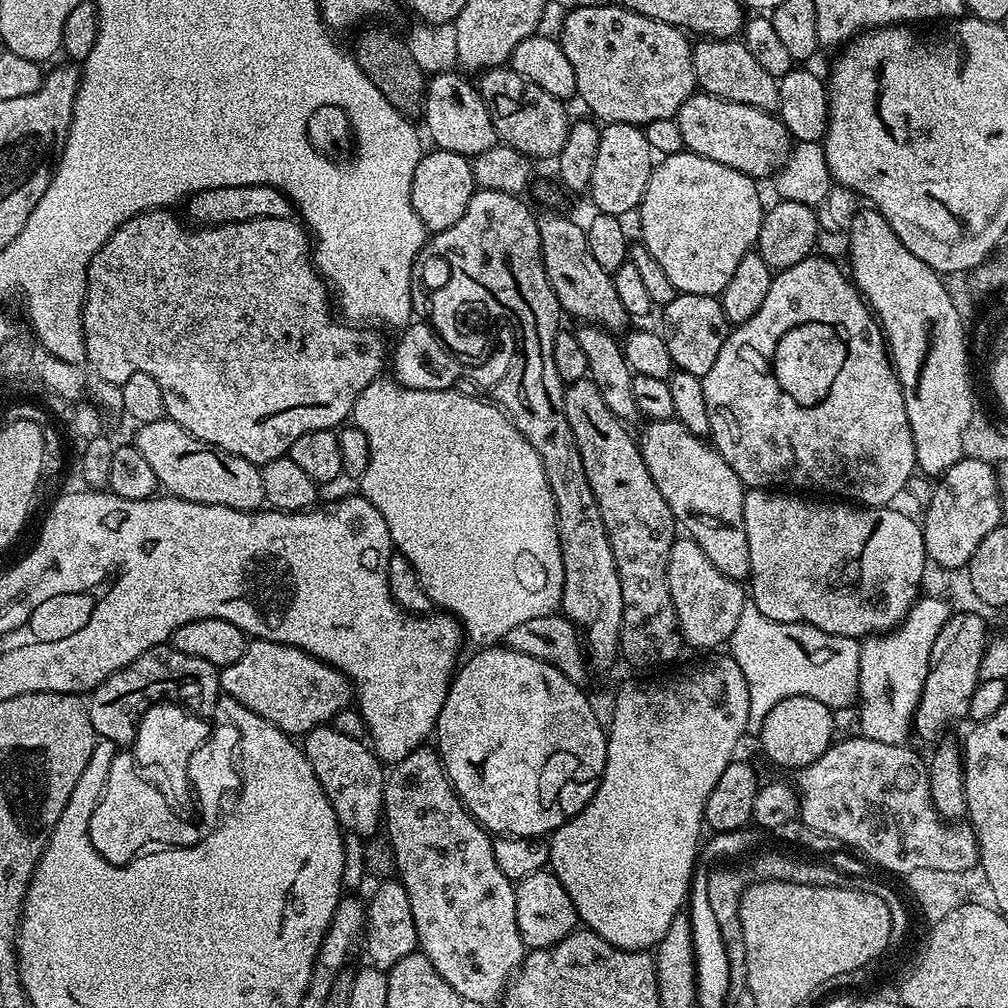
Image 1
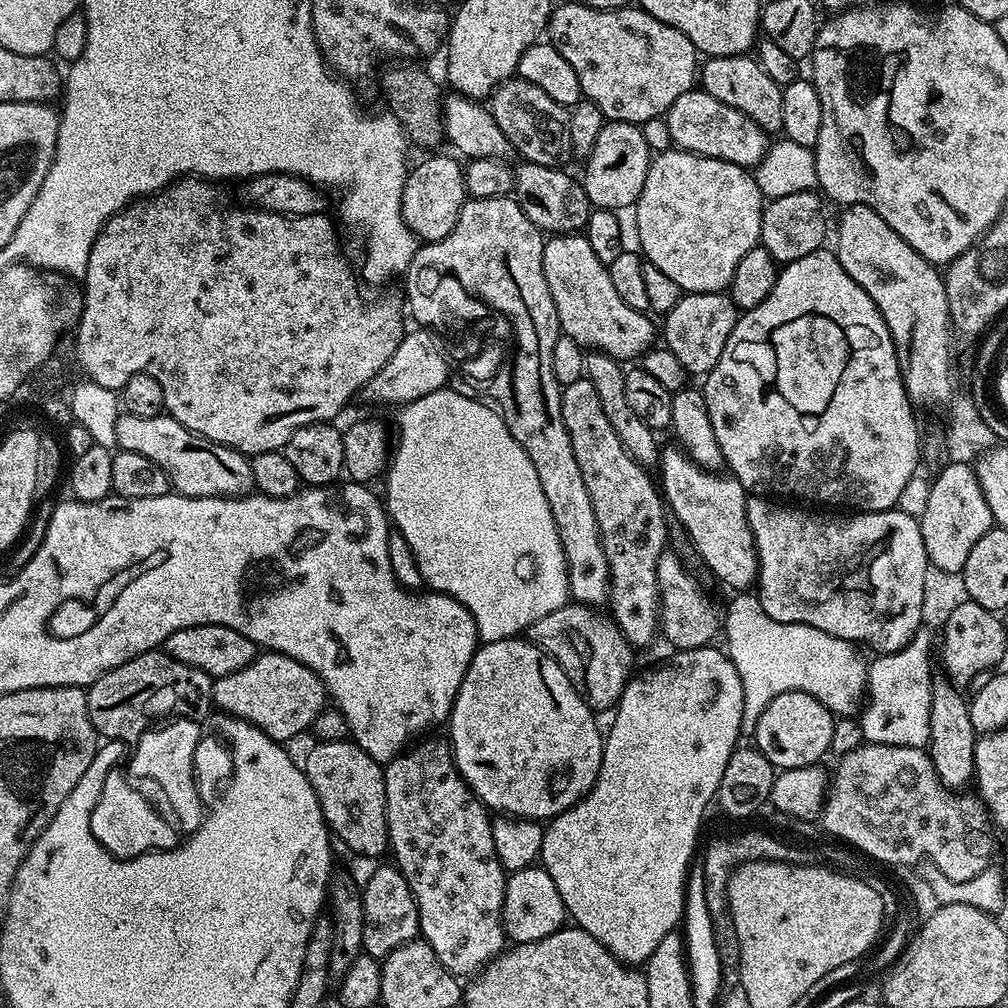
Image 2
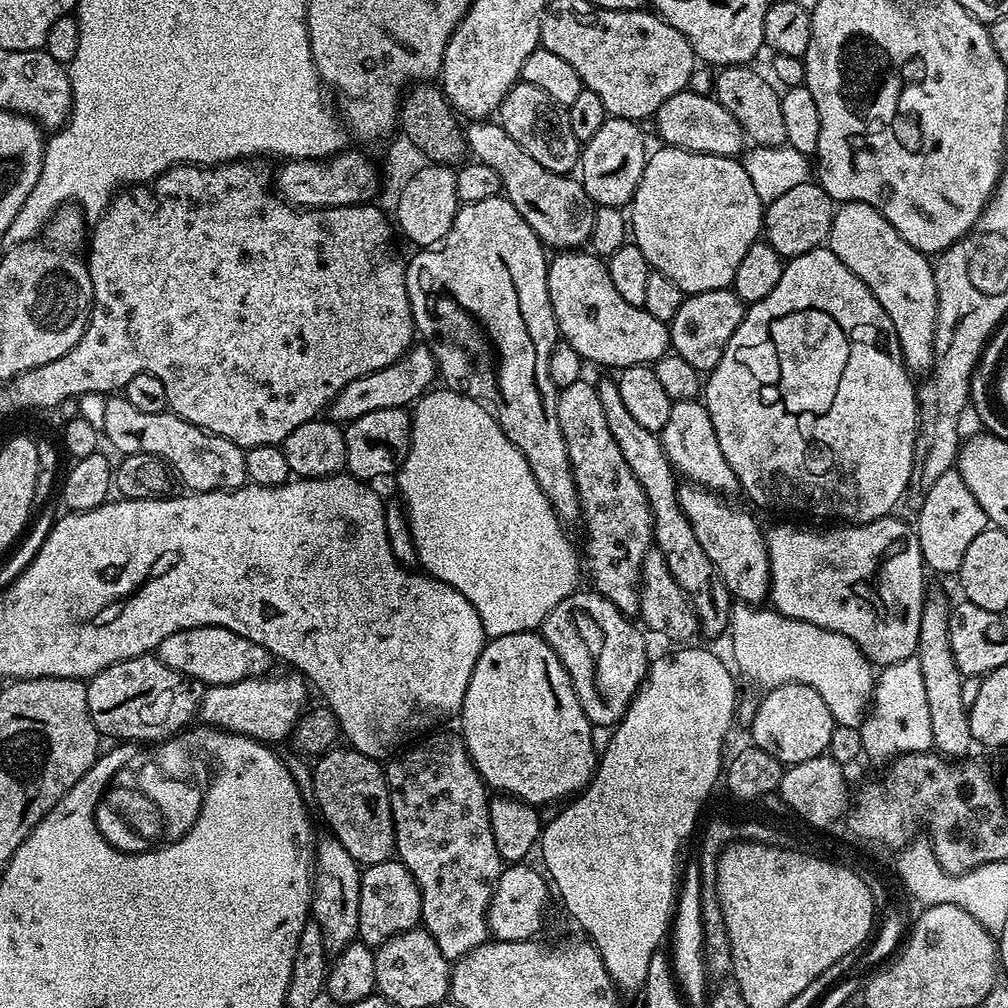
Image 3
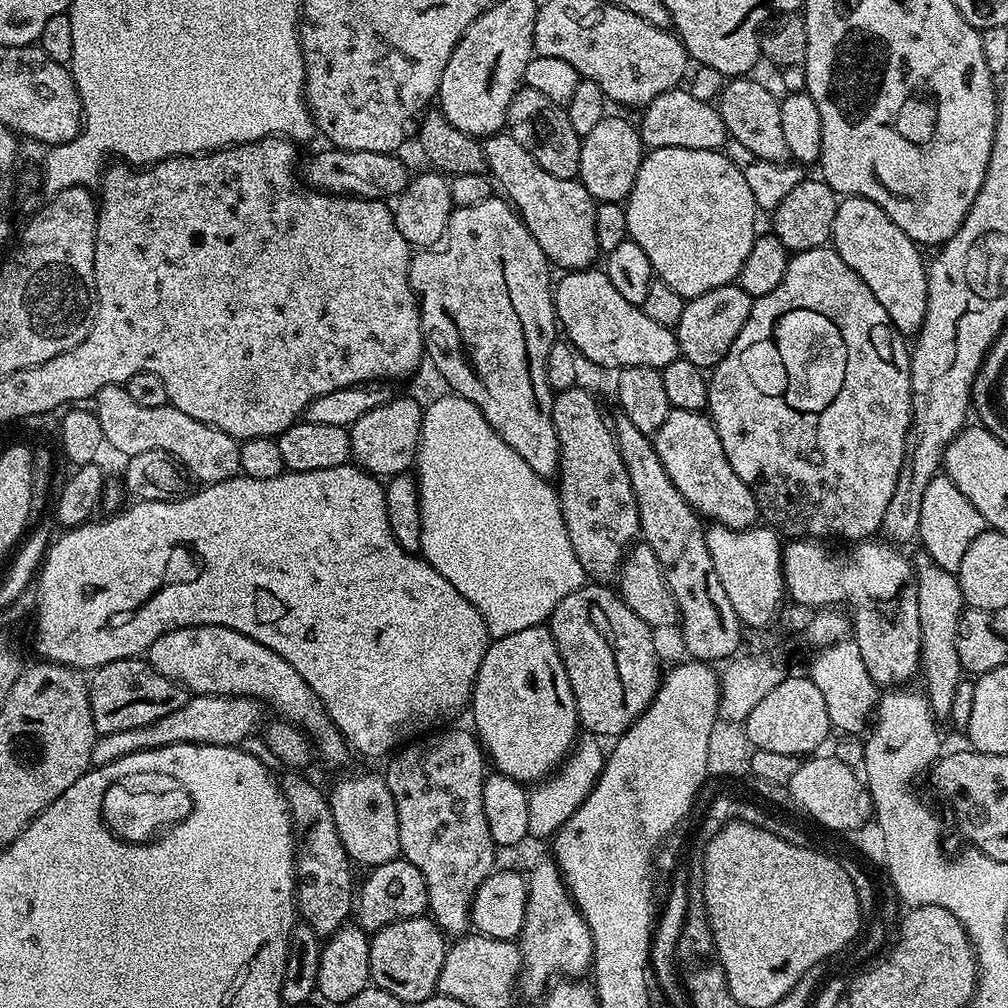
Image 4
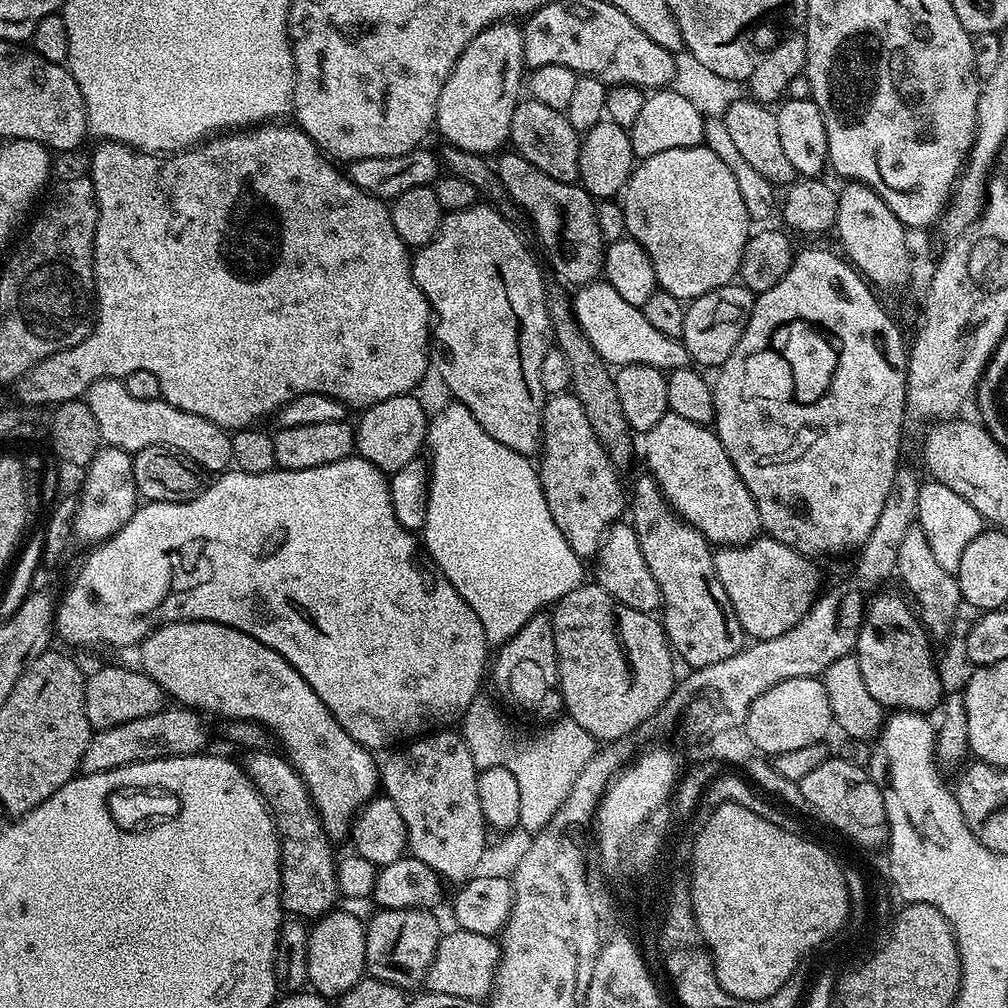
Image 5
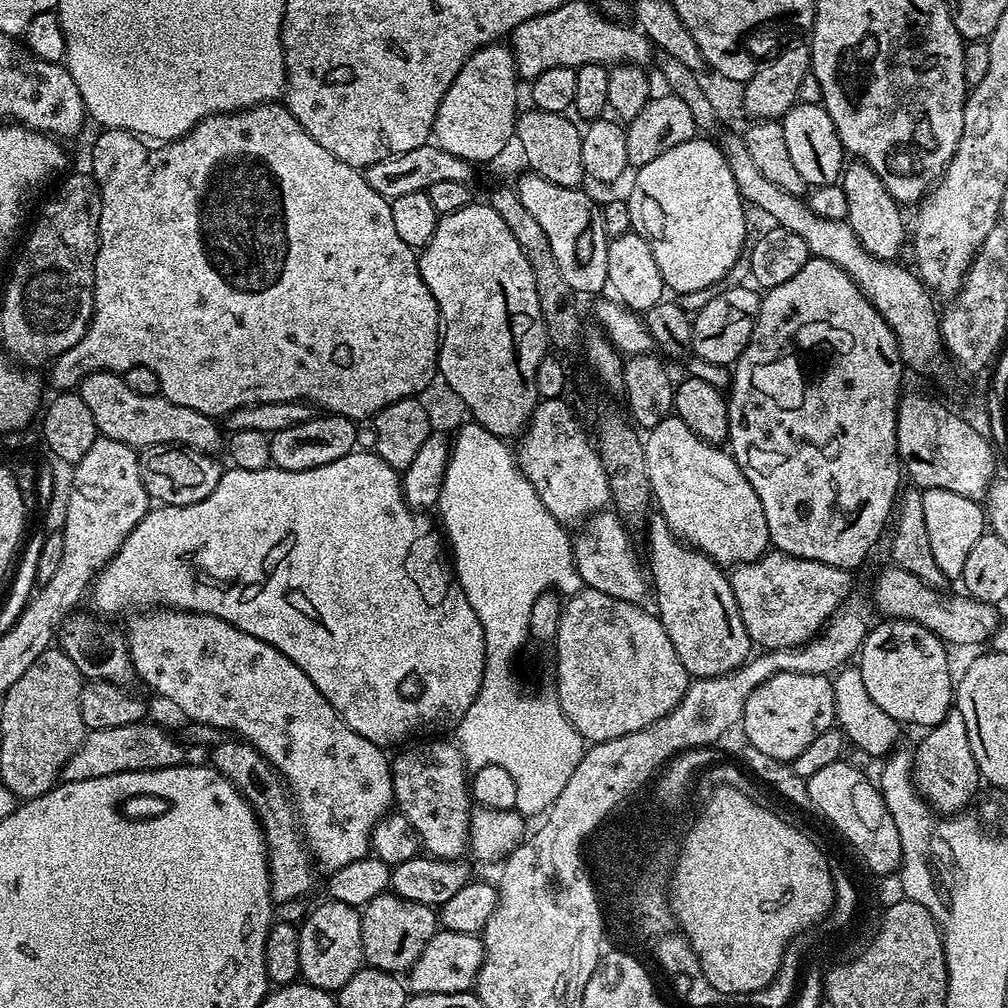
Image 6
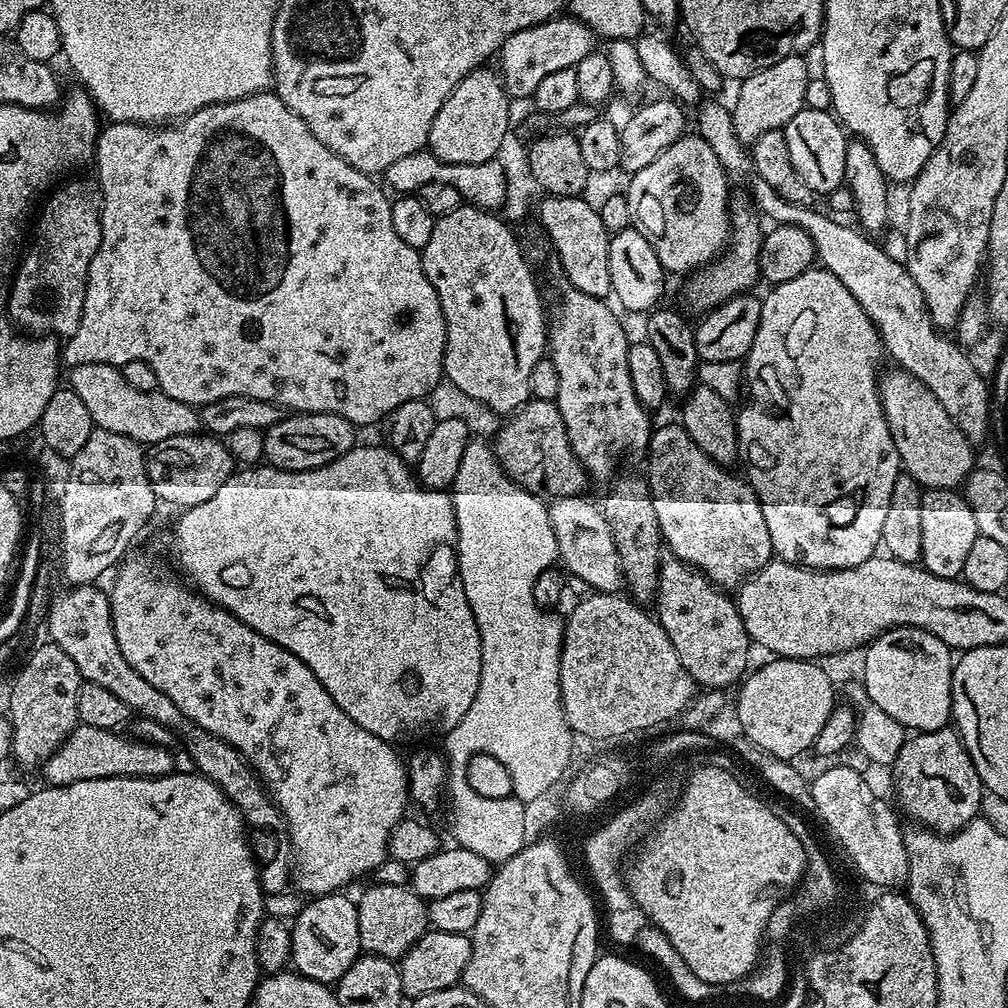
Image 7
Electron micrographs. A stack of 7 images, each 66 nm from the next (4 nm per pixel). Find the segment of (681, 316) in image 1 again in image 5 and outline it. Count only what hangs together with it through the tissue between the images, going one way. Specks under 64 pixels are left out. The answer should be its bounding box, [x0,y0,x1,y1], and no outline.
[682,282,755,365]

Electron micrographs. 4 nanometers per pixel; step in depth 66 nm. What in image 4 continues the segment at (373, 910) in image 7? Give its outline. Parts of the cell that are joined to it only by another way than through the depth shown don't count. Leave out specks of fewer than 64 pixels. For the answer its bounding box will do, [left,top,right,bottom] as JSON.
[368,915,446,1006]

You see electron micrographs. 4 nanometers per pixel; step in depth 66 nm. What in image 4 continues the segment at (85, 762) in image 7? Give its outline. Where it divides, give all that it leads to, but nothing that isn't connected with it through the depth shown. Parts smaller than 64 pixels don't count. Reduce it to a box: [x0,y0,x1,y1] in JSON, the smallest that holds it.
[92,695,265,765]

